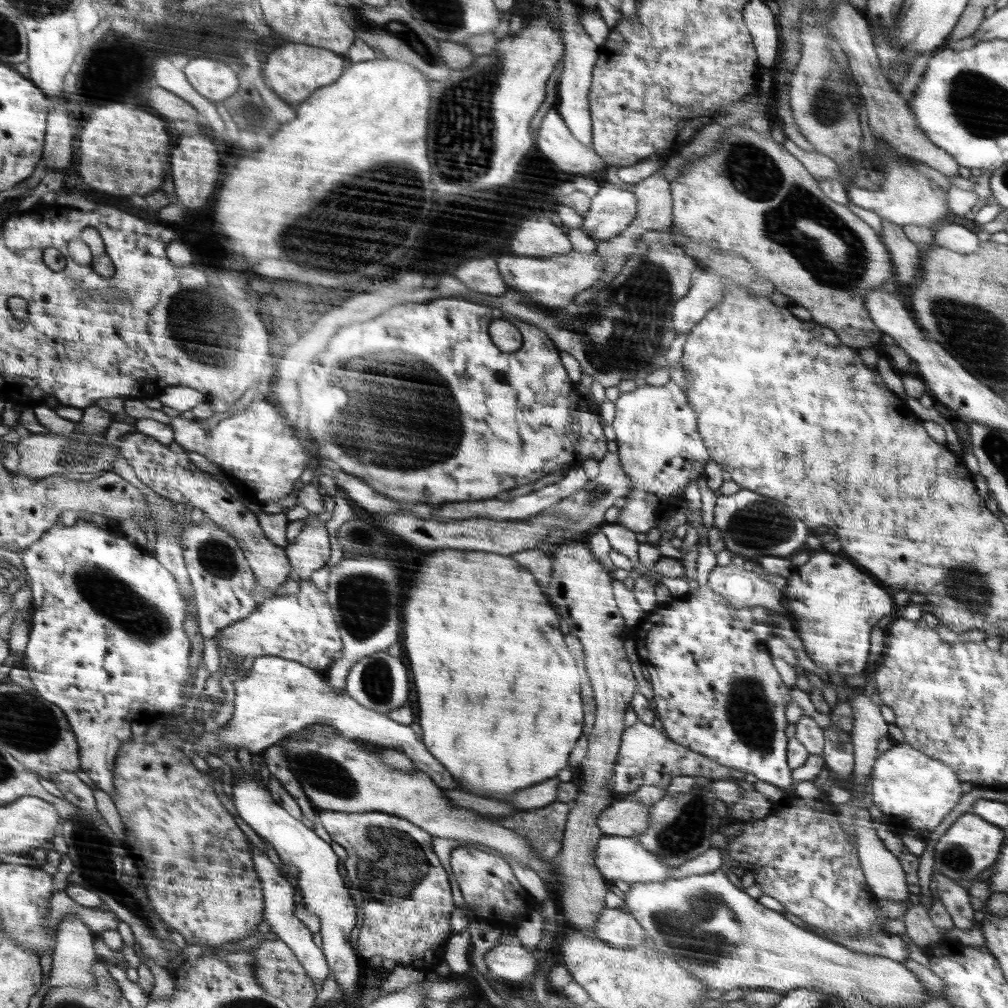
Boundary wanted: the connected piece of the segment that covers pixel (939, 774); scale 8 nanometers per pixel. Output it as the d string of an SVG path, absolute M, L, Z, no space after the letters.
M904 739L893 741L889 750L878 754L871 770L871 779L873 805L882 810L882 816L888 818L888 824L884 826L898 838L917 836L927 842L922 826L932 832L962 798L960 779L955 769L920 752Z

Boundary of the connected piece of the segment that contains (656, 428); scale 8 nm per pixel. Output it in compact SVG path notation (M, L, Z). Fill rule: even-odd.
M668 380L662 386L646 384L636 387L632 392L620 393L614 404L615 417L611 425L616 434L617 455L622 469L632 481L632 490L627 496L628 502L621 510L622 515L618 523L619 526L624 526L644 538L654 526L654 512L658 514L664 502L666 504L674 502L668 496L687 490L692 481L698 480L708 462L709 452L706 452L706 444L702 444L699 435L698 413L692 408L686 390L681 389L674 380Z

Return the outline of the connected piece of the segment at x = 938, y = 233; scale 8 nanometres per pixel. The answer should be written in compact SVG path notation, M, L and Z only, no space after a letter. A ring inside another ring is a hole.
M948 224L934 230L934 244L952 249L964 254L972 254L978 250L982 242L978 239L977 232L970 232L960 224Z

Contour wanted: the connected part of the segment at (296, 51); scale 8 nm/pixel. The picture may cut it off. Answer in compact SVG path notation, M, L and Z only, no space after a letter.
M294 43L282 46L268 56L266 66L264 66L264 78L270 90L274 90L282 100L292 102L292 106L296 107L309 99L314 90L318 91L318 88L322 86L335 83L340 78L340 74L343 74L342 70L344 70L342 54Z

